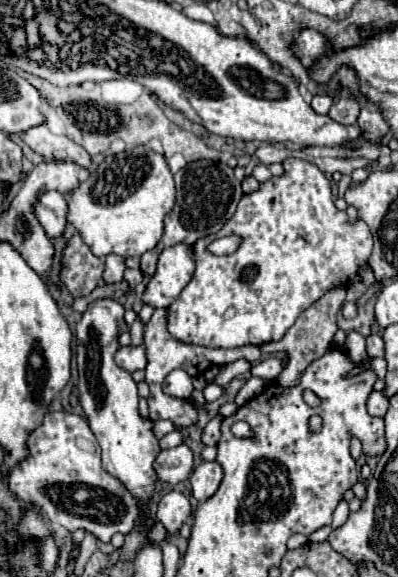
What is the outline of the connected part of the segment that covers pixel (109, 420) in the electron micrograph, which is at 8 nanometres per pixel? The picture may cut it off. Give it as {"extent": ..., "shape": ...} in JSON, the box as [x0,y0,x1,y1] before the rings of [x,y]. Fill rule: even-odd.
{"extent":[77,298,161,532],"shape":[[[111,298],[95,300],[89,304],[89,308],[83,312],[83,318],[77,324],[77,364],[79,364],[79,402],[83,406],[83,412],[87,416],[89,428],[93,430],[99,446],[101,446],[101,462],[103,468],[121,480],[125,488],[137,498],[141,504],[141,516],[139,516],[139,530],[149,532],[155,524],[151,518],[151,500],[155,492],[157,472],[153,468],[153,462],[157,454],[161,452],[159,440],[153,434],[153,422],[143,418],[139,414],[139,394],[137,384],[131,378],[131,374],[123,368],[119,368],[113,360],[113,354],[119,348],[117,336],[127,330],[127,324],[123,322],[123,306]]]}

